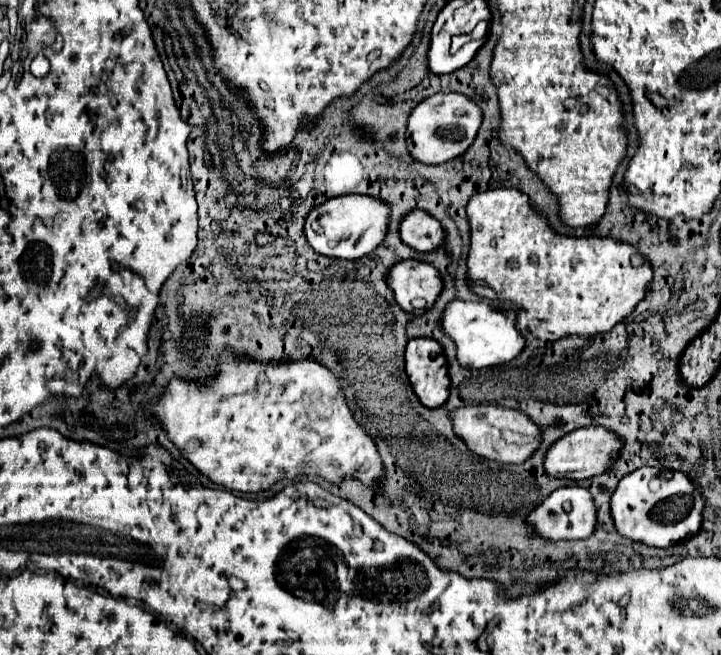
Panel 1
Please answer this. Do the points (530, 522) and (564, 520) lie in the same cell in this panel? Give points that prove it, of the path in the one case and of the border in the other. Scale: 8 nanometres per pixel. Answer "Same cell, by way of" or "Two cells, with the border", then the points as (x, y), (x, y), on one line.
Same cell, by way of (547, 521)

